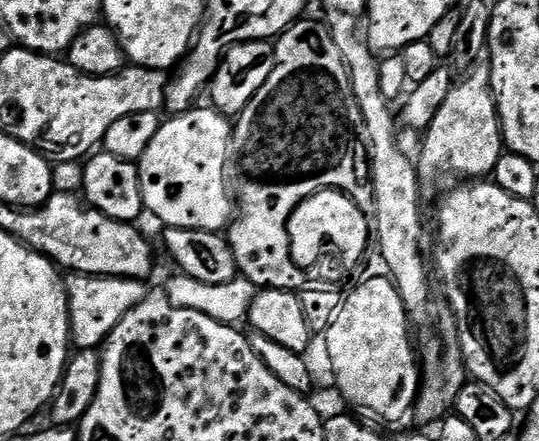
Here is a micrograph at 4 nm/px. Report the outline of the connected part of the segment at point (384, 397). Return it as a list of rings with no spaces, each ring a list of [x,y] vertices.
[[[391,278],[368,279],[360,283],[352,292],[347,292],[344,304],[340,306],[338,317],[329,325],[323,336],[328,346],[328,363],[336,378],[336,387],[356,407],[396,423],[404,414],[413,410],[416,396],[422,382],[422,371],[418,366],[418,355],[412,352],[412,339],[408,336],[410,320],[402,305],[402,297]]]

